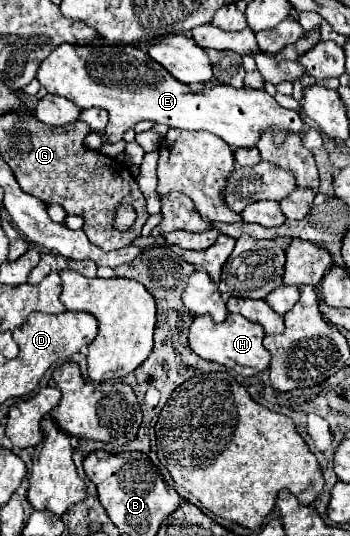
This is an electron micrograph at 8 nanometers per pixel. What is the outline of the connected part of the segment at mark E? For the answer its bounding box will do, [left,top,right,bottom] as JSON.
[37,44,303,148]

